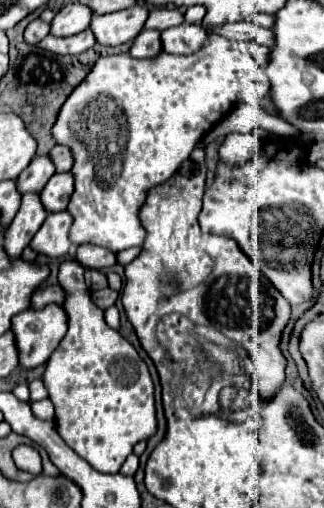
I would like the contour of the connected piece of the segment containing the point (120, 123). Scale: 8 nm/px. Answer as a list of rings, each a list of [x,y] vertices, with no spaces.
[[[210,31],[207,37],[205,48],[191,56],[159,54],[147,60],[137,60],[129,54],[101,56],[61,106],[51,136],[55,144],[67,146],[73,154],[71,174],[75,178],[75,192],[67,206],[73,218],[69,230],[73,244],[91,242],[111,252],[141,246],[145,228],[139,222],[139,208],[149,186],[171,178],[179,166],[189,160],[197,142],[201,142],[235,106],[237,92],[243,88],[243,76],[249,72],[247,60],[239,52],[237,42],[229,42]]]

